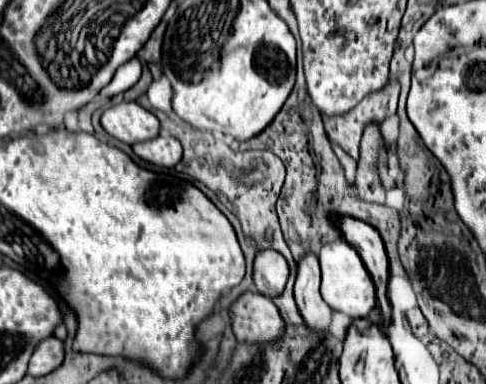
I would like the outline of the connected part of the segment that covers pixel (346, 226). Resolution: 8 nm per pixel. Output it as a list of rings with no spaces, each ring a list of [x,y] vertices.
[[[349,216],[339,220],[339,230],[343,232],[343,238],[359,252],[363,264],[371,272],[377,288],[377,306],[381,308],[383,324],[387,324],[391,320],[391,304],[387,300],[389,262],[379,232],[361,220],[351,220]]]

